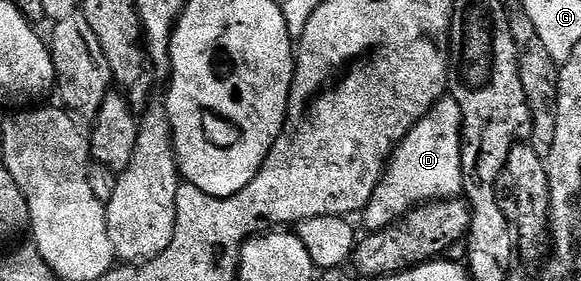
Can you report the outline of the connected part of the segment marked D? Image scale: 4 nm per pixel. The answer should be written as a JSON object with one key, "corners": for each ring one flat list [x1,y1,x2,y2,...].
{"corners":[[450,97,440,99,412,127,410,133,396,146,379,188,361,212,361,218,371,226,372,232,382,231,421,203,430,203,433,199,453,199,464,194,461,135,459,139,462,127,465,127,465,112,460,100]]}

